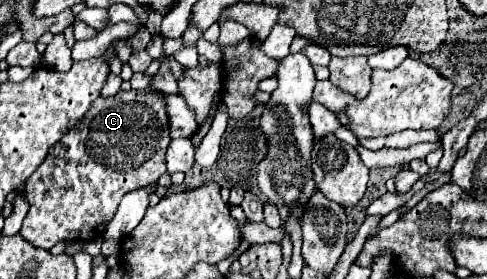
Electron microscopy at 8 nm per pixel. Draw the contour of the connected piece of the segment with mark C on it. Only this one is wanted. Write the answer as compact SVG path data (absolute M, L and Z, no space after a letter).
M152 89L140 91L118 91L114 97L100 97L92 107L86 111L84 119L72 127L58 143L52 145L44 163L28 177L26 181L26 199L30 203L28 217L20 229L20 235L40 249L50 249L58 241L94 241L104 231L106 225L112 221L120 199L146 185L158 181L158 177L166 171L166 147L170 143L168 135L168 117L164 107L164 95Z

